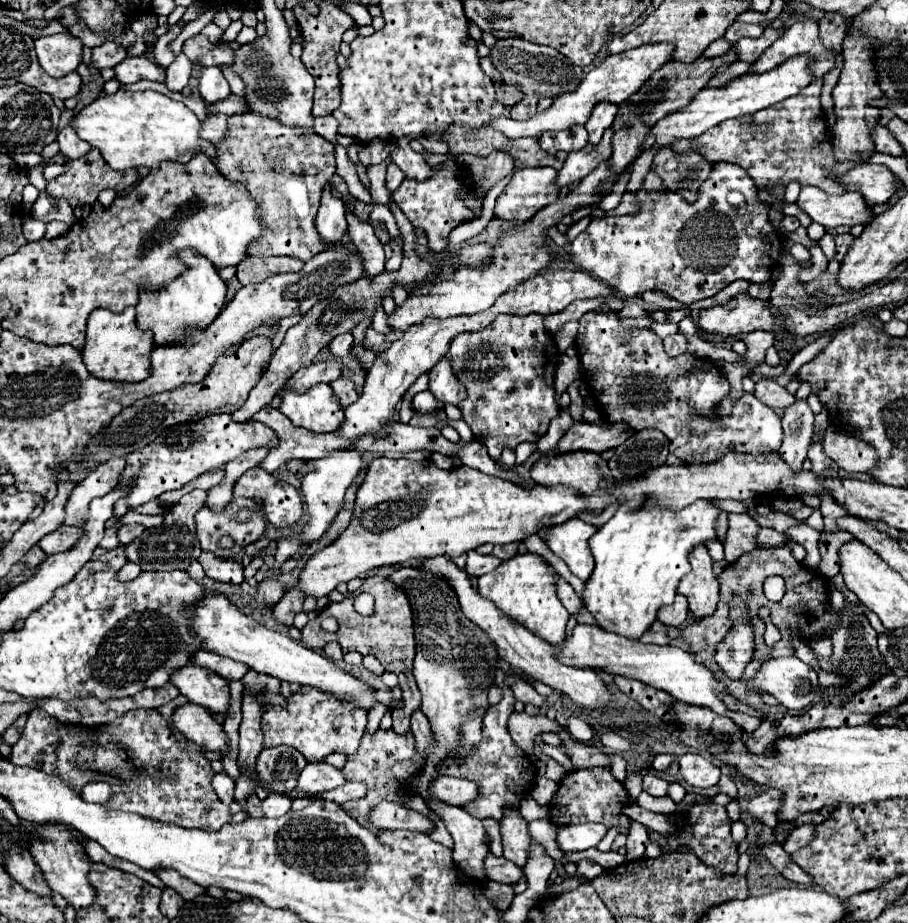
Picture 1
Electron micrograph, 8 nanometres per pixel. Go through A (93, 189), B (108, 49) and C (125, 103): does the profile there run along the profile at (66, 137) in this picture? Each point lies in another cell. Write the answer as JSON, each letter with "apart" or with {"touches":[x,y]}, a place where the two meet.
{"A":{"touches":[79,157]},"B":"apart","C":{"touches":[79,136]}}

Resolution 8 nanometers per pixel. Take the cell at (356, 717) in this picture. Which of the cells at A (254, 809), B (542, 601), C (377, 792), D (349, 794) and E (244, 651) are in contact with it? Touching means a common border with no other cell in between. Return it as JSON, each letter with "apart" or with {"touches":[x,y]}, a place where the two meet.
{"A":"apart","B":"apart","C":{"touches":[358,746]},"D":"apart","E":{"touches":[335,697]}}

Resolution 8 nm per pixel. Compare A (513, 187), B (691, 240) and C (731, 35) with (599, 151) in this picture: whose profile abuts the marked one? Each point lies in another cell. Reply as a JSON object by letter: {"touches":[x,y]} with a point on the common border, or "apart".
{"A":{"touches":[555,181]},"B":"apart","C":"apart"}

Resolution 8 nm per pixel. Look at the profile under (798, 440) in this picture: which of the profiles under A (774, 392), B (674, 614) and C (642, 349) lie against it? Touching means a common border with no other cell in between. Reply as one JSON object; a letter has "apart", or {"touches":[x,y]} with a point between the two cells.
{"A":{"touches":[789,405]},"B":"apart","C":{"touches":[782,431]}}

